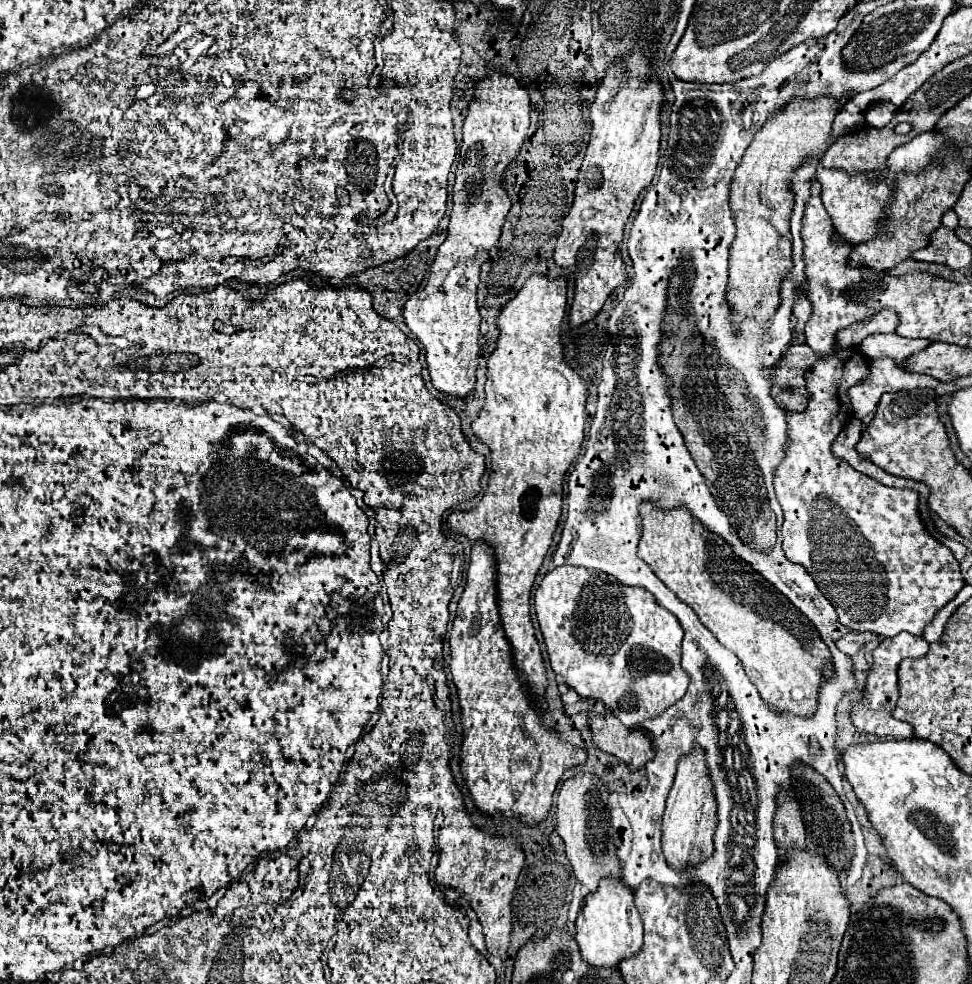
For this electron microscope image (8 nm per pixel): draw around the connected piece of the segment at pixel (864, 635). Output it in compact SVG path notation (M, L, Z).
M849 632L849 634L845 634L837 644L839 644L839 650L843 650L845 654L849 654L849 656L853 656L853 654L857 654L865 644L869 644L869 642L879 642L881 638L877 636L877 634L873 634L873 632Z

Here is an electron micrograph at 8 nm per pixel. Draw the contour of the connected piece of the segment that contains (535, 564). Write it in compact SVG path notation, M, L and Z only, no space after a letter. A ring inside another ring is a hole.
M531 274L521 280L513 300L509 300L497 314L497 346L487 360L487 382L485 382L485 406L473 420L471 428L491 448L491 474L485 492L481 492L479 502L471 510L451 512L447 524L453 532L469 536L475 540L485 540L495 550L497 558L497 590L499 590L499 614L505 634L513 646L515 666L523 670L525 682L531 692L541 698L547 688L547 676L543 666L543 656L537 644L535 628L531 624L531 588L535 574L543 564L543 558L553 540L561 516L563 502L563 480L577 458L583 442L583 424L587 418L587 382L565 362L565 346L561 324L567 308L567 280L563 276L549 278L547 274Z

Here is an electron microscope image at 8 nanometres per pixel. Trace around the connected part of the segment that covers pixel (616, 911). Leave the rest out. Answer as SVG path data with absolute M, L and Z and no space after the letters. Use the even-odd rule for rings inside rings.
M605 878L597 892L589 894L583 902L583 908L577 918L575 940L579 944L581 956L589 966L599 968L615 968L623 958L633 958L643 944L643 924L639 912L633 904L633 892L623 886L623 882L615 882Z

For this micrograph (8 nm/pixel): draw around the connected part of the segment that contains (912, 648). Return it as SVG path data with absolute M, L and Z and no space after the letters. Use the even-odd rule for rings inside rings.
M903 632L903 634L897 634L893 638L885 638L873 650L875 662L871 664L871 670L869 670L867 688L865 688L865 700L853 708L853 724L861 732L875 734L875 736L891 736L895 740L911 738L913 736L913 726L911 724L893 718L893 710L895 710L897 698L899 698L895 676L897 676L897 668L899 668L899 664L901 664L903 658L921 658L923 654L927 654L929 646L930 644L923 636L913 636L909 632Z

